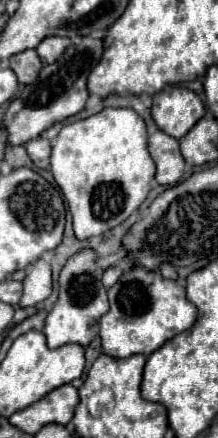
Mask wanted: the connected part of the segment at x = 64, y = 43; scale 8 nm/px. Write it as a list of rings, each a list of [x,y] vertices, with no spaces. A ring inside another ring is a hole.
[[[47,37],[45,41],[41,41],[41,45],[35,49],[37,55],[41,57],[41,61],[47,65],[47,63],[53,63],[57,61],[57,57],[71,45],[71,39],[69,37]]]

